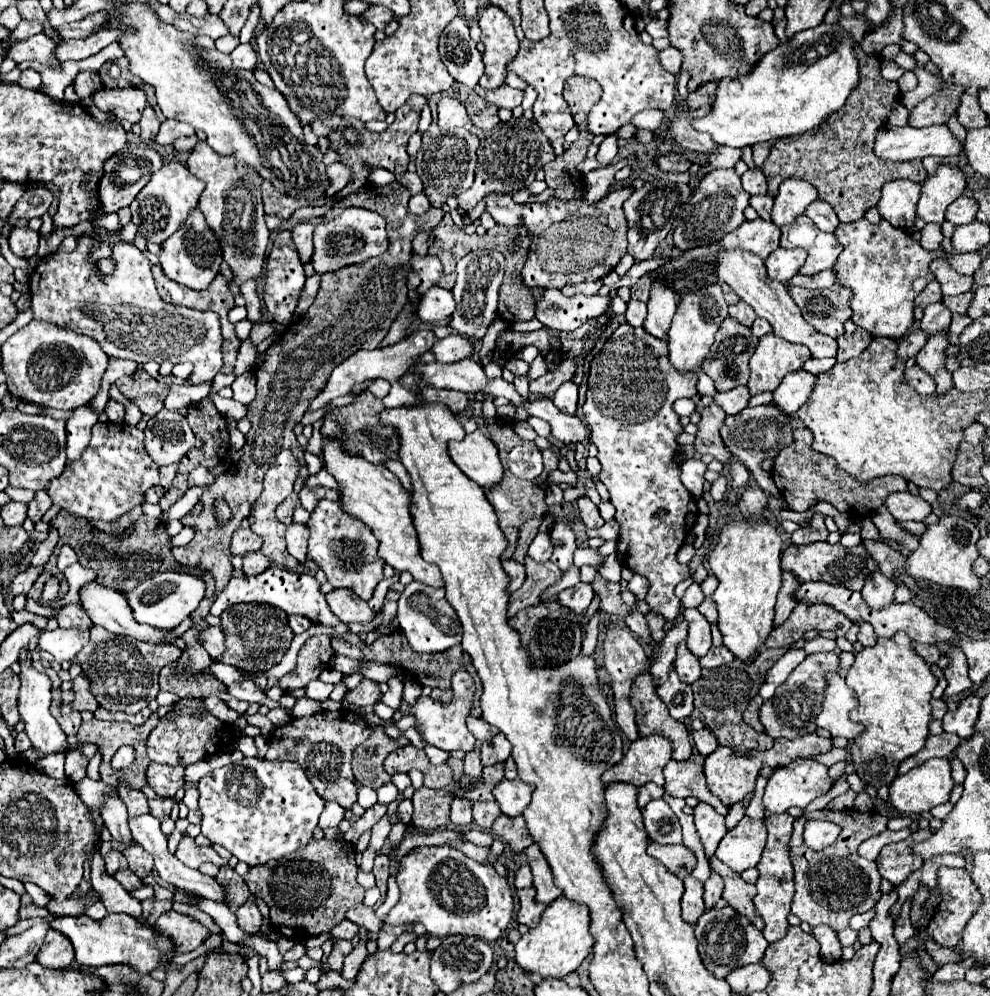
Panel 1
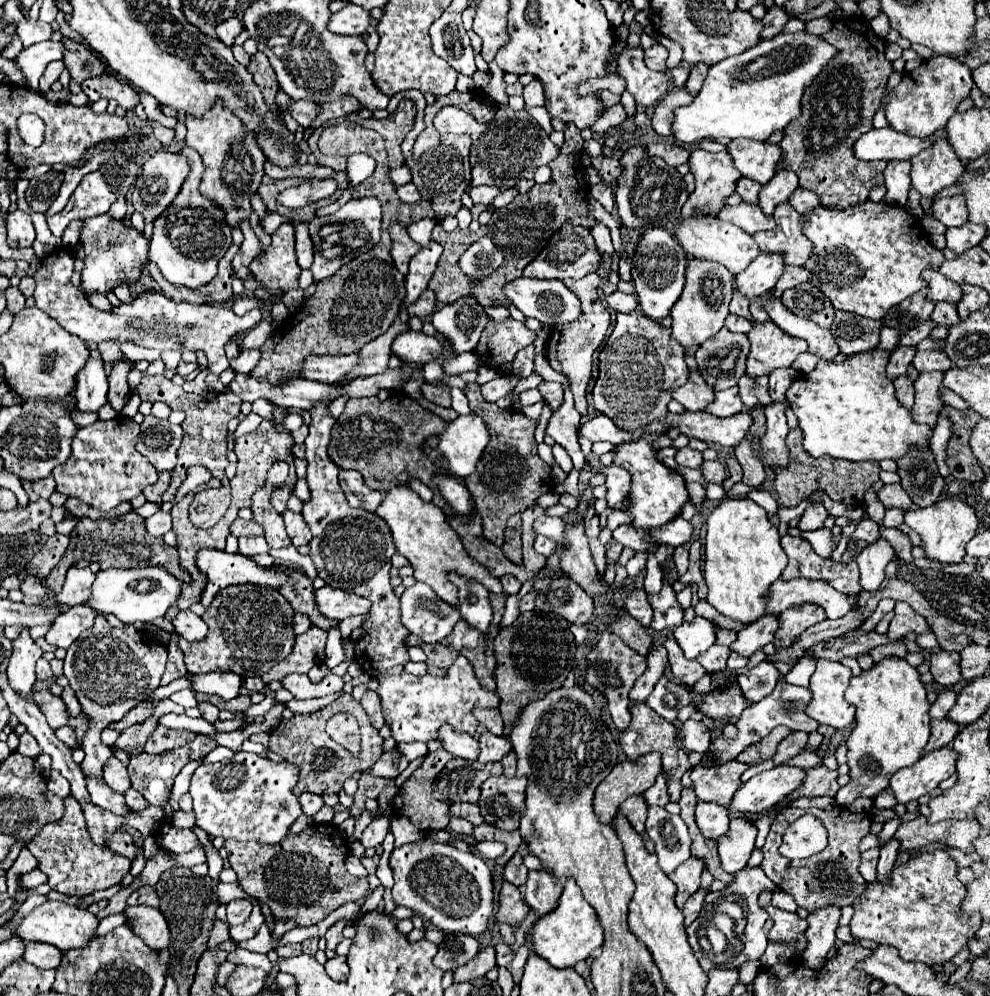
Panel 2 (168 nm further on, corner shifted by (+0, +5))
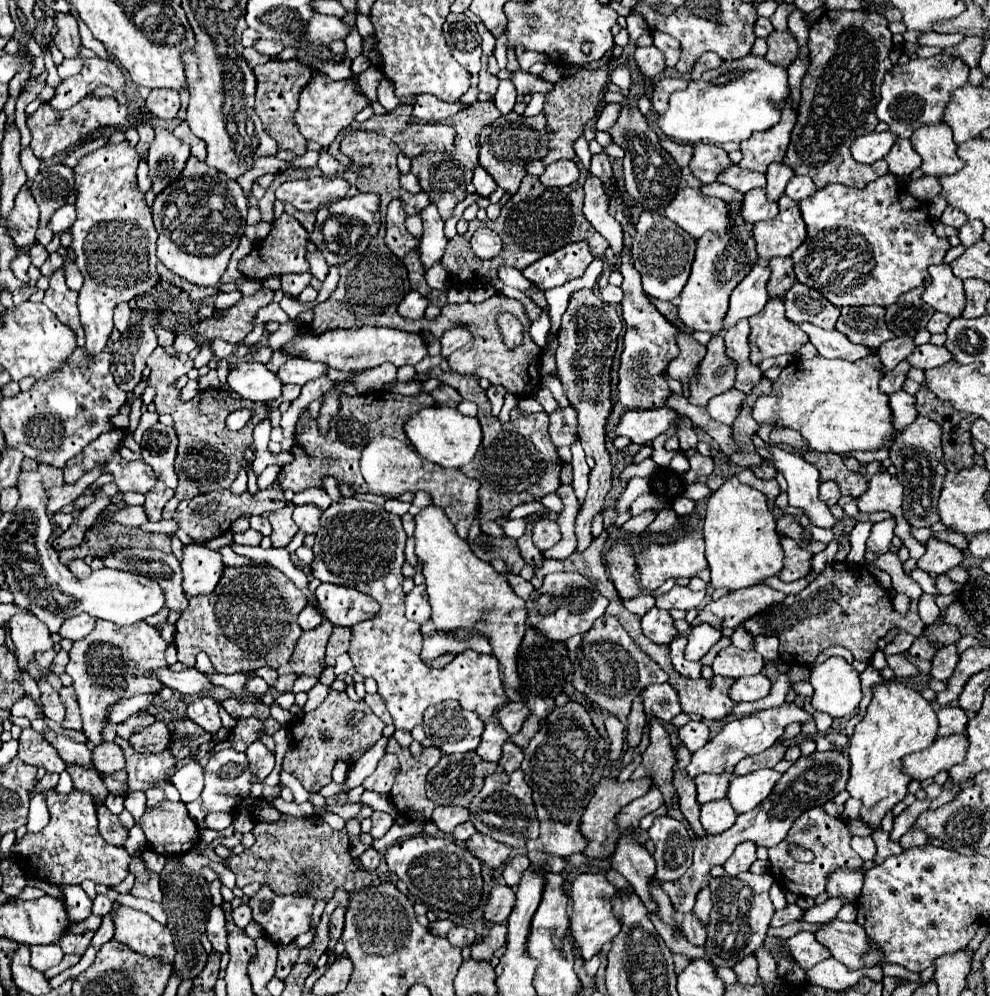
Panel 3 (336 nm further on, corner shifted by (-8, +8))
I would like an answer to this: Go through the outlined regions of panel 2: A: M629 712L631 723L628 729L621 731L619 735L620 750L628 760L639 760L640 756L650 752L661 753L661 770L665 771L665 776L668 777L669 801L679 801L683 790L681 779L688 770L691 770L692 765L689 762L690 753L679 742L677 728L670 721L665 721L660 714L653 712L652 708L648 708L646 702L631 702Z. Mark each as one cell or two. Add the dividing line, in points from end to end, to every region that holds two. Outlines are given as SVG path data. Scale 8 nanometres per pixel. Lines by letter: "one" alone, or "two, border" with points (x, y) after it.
A: one

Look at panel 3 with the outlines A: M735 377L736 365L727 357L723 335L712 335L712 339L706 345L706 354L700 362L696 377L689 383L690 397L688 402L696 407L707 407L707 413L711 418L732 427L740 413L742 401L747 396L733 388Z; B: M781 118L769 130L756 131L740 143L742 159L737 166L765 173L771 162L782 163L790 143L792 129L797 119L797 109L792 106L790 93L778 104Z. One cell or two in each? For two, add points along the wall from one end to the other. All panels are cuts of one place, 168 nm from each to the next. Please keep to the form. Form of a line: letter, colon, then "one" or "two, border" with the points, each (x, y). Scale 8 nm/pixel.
A: two, border (732, 387), (714, 396), (706, 404), (707, 406)
B: one

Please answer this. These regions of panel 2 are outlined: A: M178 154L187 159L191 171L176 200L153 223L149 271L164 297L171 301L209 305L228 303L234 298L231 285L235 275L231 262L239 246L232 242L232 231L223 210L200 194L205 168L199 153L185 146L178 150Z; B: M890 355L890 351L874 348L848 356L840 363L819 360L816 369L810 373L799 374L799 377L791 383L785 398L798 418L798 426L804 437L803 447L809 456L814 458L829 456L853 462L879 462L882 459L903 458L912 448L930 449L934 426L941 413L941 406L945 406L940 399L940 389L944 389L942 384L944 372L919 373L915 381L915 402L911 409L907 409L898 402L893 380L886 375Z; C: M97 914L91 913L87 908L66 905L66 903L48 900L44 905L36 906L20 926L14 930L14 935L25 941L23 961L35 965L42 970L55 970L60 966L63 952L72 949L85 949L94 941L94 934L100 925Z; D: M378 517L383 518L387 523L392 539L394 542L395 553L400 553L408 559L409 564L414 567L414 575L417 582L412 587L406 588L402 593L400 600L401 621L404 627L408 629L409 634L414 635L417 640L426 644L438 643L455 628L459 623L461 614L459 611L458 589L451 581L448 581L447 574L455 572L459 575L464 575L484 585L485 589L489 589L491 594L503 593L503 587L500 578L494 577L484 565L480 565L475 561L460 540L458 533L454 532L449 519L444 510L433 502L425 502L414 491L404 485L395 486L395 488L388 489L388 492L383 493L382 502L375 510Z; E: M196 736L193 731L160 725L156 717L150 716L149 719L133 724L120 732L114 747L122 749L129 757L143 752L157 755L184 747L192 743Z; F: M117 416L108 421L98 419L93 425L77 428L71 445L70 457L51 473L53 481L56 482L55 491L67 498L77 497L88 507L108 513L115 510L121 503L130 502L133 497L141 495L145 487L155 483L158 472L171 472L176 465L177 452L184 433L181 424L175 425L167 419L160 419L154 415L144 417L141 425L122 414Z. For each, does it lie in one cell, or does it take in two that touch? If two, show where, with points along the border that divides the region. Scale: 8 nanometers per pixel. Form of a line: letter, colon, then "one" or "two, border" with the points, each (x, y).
A: two, border (233, 244), (219, 258), (214, 276), (198, 288), (168, 281), (157, 266), (149, 262)
B: two, border (911, 409), (914, 420), (920, 423), (927, 423), (933, 428)
C: two, border (26, 943), (49, 943), (55, 945), (62, 952)
D: two, border (417, 581), (422, 580), (442, 600), (458, 606)
E: two, border (158, 723), (145, 741), (143, 745), (144, 751)
F: two, border (140, 425), (135, 448), (157, 472)

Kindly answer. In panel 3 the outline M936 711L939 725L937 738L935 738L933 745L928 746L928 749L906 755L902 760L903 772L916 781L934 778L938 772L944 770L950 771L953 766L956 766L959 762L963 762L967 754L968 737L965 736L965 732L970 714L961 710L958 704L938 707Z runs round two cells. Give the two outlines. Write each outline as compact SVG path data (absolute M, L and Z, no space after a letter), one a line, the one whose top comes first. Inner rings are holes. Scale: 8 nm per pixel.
M958 704L936 708L938 718L937 737L965 734L970 714L961 710Z
M965 734L937 737L928 749L904 756L903 772L916 781L934 778L938 772L950 771L963 762L967 749L968 737Z

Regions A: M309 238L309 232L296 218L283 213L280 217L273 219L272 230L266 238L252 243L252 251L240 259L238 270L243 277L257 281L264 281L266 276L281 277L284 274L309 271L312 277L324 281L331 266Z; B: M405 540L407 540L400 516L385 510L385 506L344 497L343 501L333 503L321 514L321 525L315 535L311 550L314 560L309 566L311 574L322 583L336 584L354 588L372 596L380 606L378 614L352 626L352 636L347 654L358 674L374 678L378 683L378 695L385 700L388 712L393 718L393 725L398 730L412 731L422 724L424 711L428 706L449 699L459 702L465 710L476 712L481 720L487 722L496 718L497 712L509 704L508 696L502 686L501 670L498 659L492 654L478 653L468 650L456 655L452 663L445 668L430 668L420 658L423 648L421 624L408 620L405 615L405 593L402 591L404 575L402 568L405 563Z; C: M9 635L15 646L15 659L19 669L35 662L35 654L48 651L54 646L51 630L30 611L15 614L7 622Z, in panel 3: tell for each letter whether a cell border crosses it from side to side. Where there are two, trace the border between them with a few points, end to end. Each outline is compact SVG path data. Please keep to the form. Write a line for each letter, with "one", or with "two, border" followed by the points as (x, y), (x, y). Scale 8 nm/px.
A: two, border (308, 240), (305, 258), (308, 262), (309, 270)
B: one
C: one

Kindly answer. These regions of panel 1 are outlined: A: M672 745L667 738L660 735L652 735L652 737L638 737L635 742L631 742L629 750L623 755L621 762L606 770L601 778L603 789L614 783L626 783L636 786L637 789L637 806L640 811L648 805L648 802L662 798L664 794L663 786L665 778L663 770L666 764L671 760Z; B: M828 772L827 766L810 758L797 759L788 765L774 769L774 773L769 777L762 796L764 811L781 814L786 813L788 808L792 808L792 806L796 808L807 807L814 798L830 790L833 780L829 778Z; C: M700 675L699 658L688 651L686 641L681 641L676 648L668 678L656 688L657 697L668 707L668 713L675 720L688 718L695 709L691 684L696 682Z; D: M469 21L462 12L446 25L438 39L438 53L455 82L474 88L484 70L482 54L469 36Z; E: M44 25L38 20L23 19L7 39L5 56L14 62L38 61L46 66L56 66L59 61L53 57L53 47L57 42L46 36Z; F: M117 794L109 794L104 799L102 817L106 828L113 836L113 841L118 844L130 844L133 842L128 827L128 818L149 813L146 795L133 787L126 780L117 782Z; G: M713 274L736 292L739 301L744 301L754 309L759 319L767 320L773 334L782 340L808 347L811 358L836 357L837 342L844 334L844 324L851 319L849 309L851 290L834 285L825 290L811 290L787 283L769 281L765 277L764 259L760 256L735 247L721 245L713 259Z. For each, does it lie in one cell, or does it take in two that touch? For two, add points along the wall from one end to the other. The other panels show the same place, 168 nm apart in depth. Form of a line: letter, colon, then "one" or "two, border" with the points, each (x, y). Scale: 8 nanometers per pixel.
A: two, border (662, 787), (649, 782), (637, 789)
B: one
C: two, border (672, 667), (679, 679), (685, 684), (690, 685)
D: one
E: two, border (42, 33), (39, 32), (8, 42)
F: two, border (117, 794), (116, 796), (125, 806), (128, 817)
G: two, border (788, 286), (786, 289), (789, 296), (802, 317), (817, 331), (835, 338)

